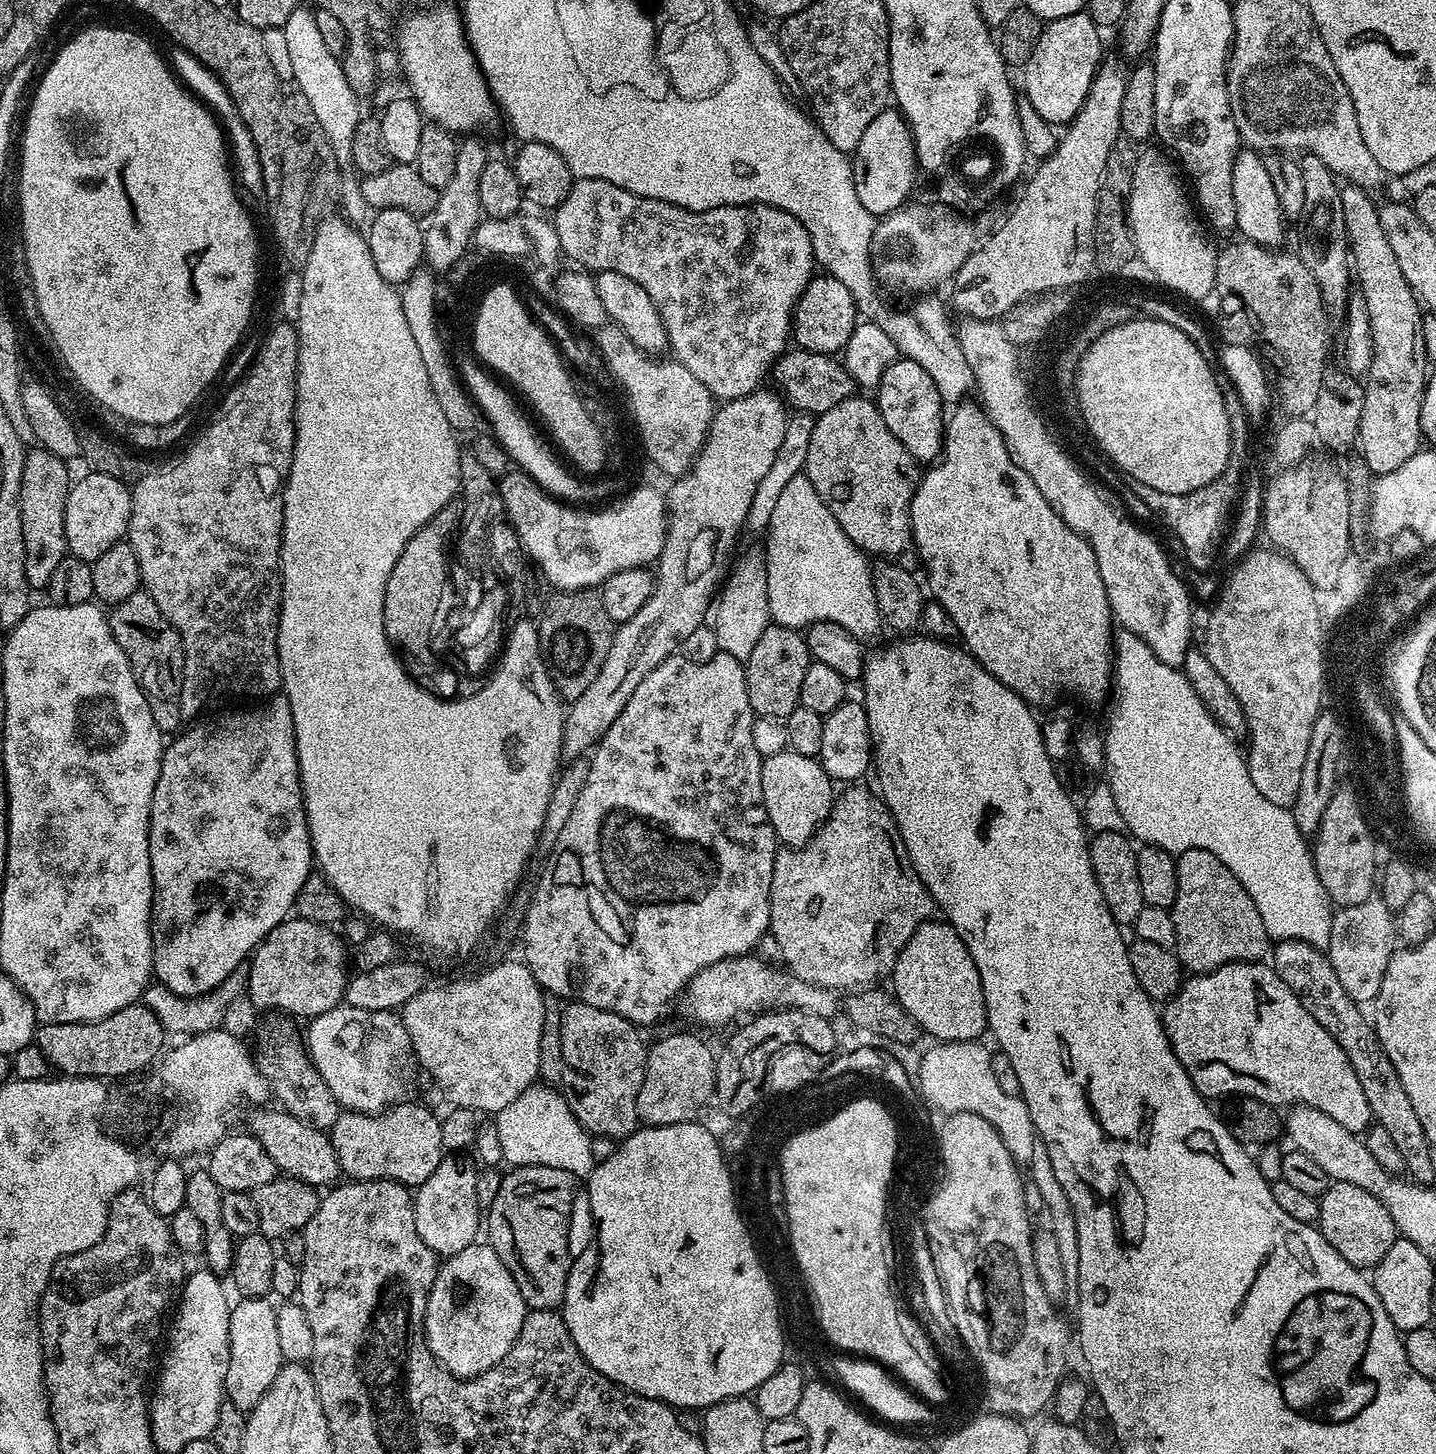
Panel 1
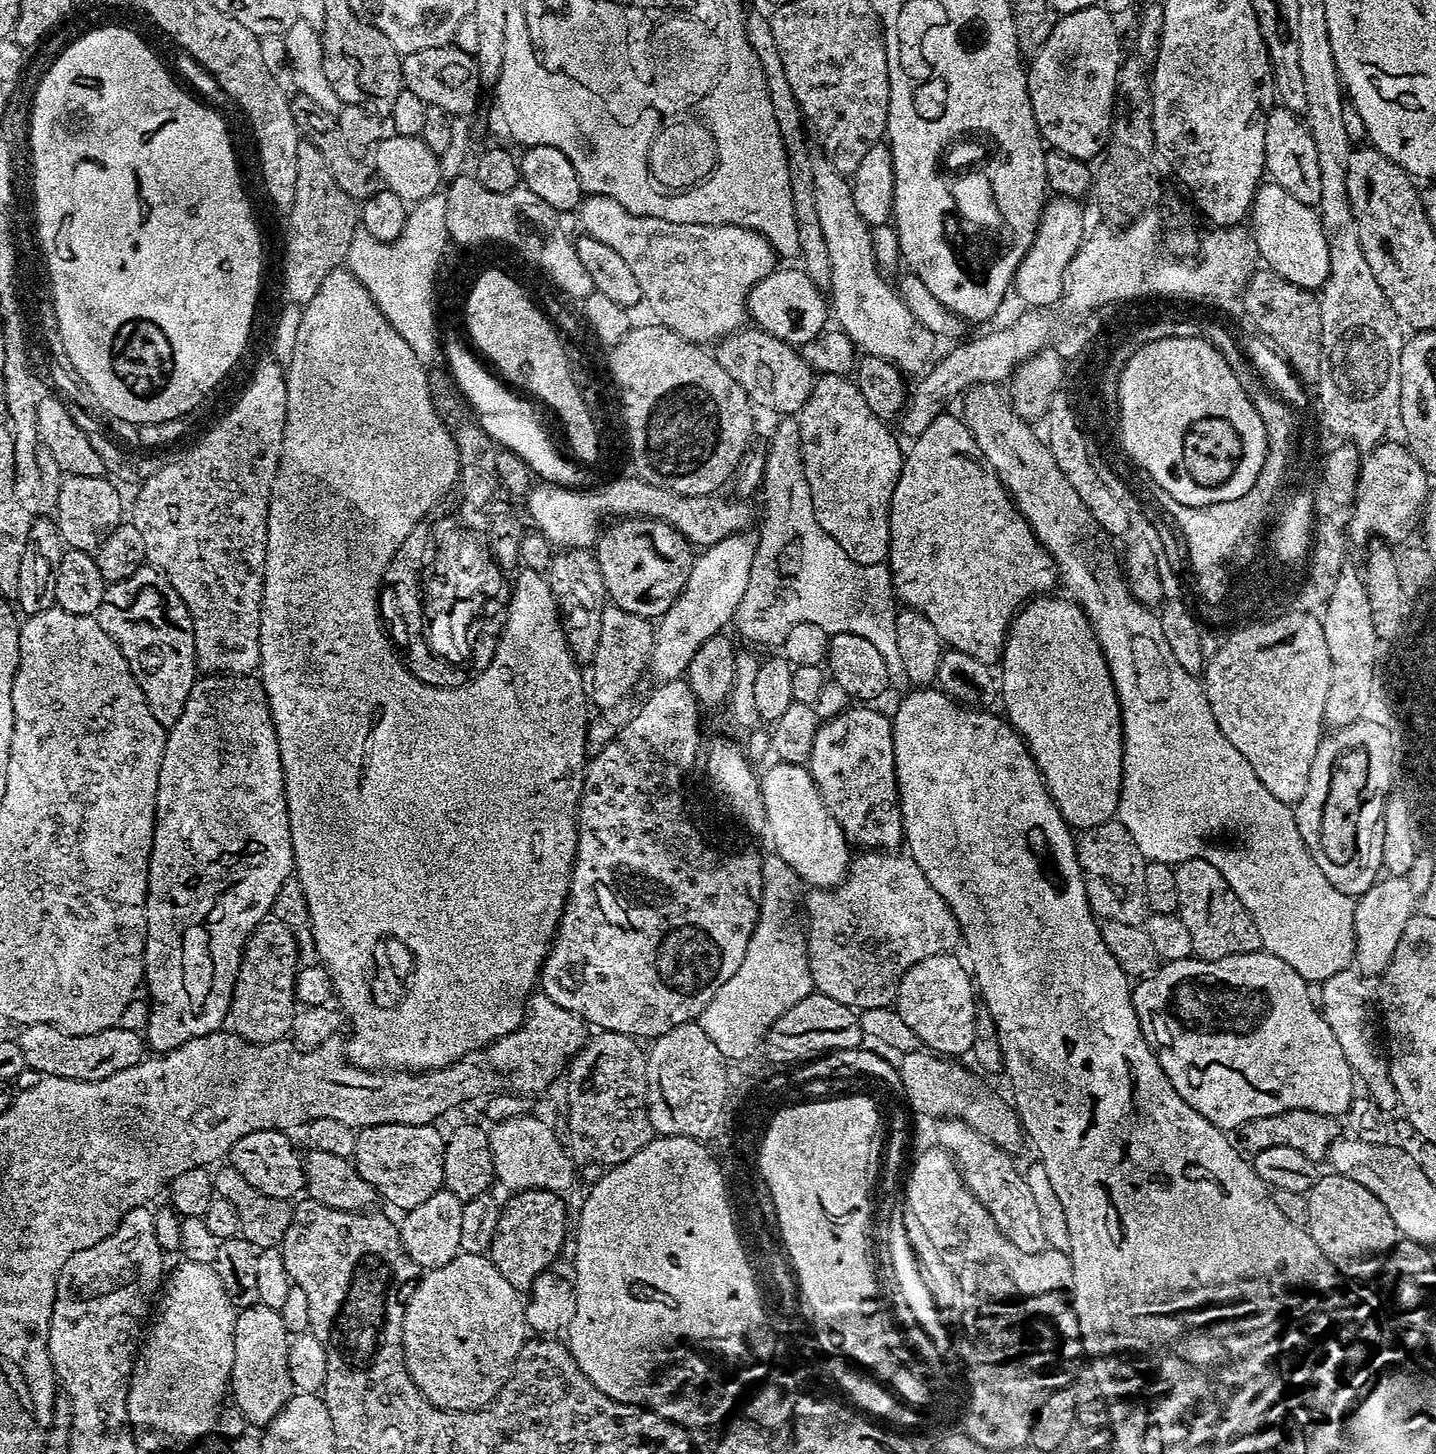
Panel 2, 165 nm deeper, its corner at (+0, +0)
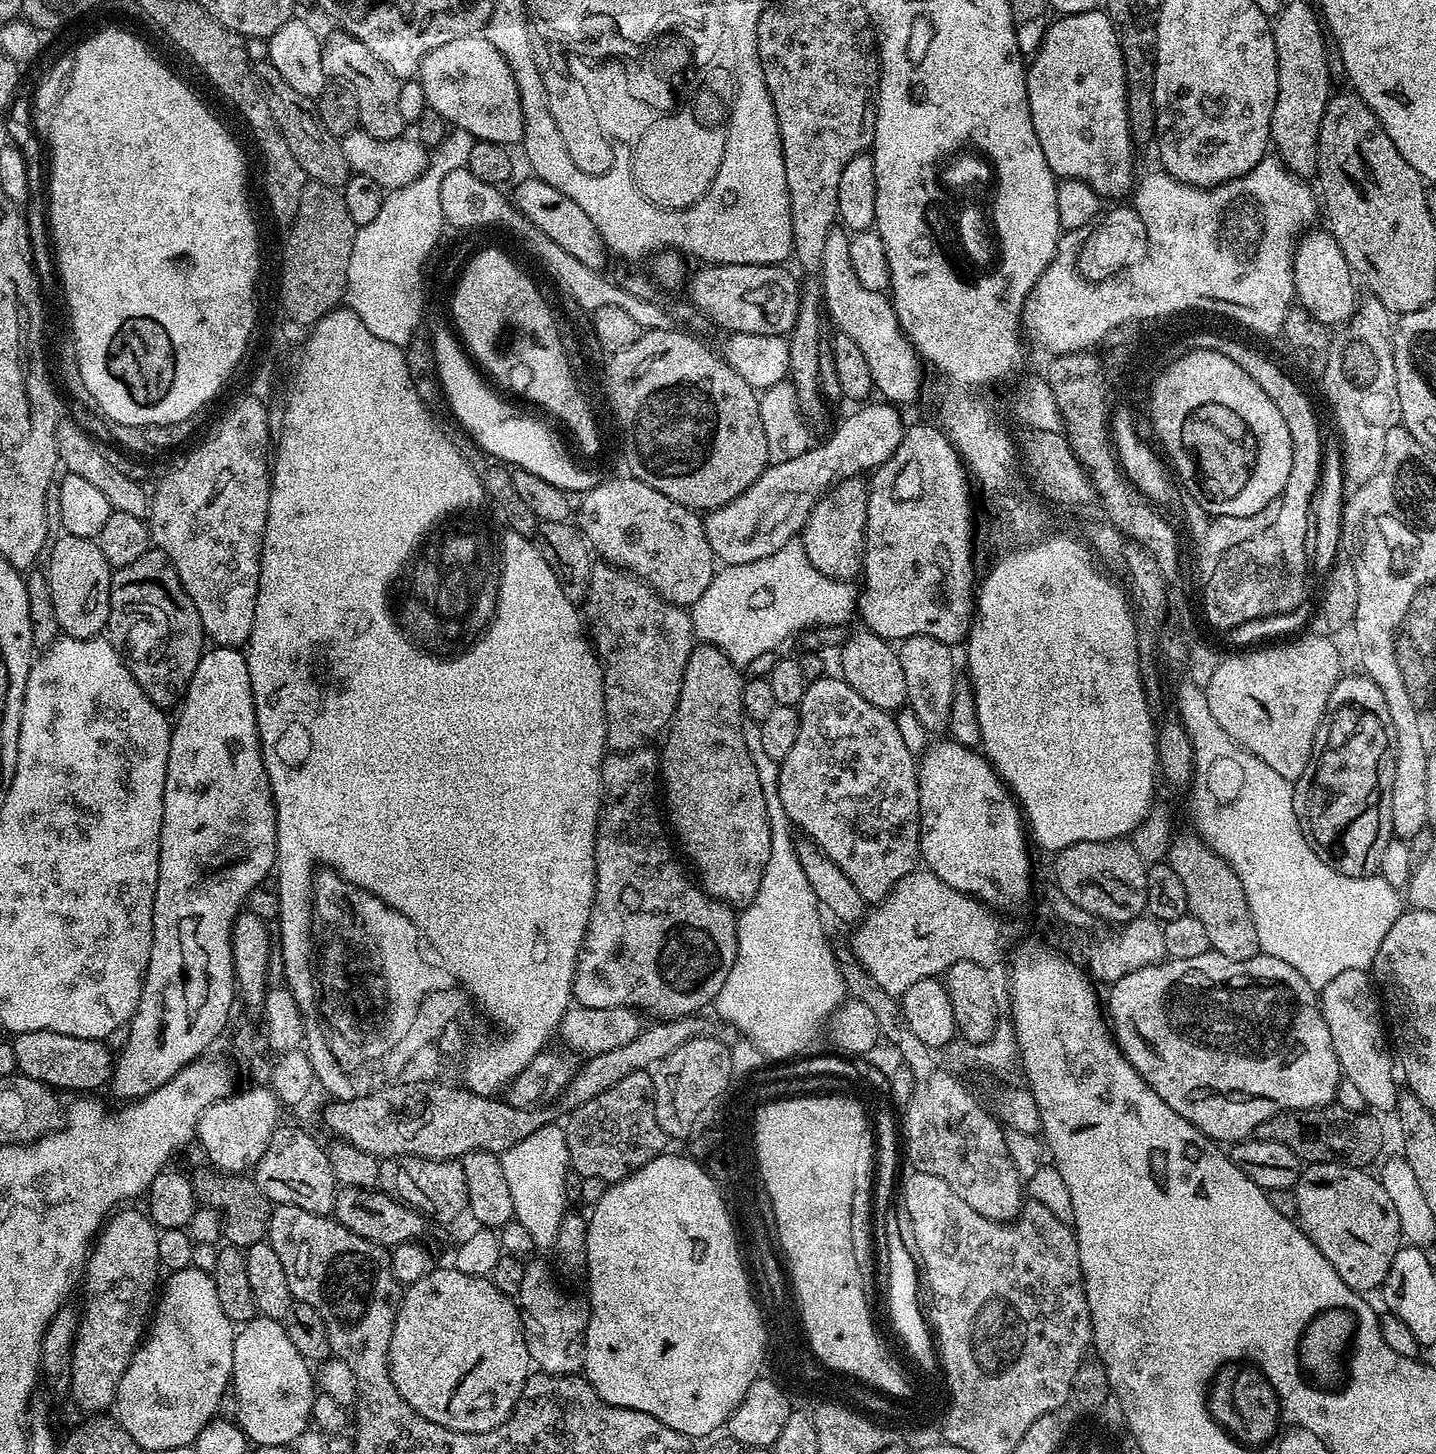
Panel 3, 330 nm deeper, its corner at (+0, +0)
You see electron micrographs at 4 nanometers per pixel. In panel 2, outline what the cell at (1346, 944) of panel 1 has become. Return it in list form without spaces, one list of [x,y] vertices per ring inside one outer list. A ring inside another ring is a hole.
[[[1384,876],[1360,897],[1357,897],[1354,922],[1356,938],[1355,967],[1367,977],[1378,976],[1393,957],[1398,939],[1416,906],[1416,897],[1405,876]]]

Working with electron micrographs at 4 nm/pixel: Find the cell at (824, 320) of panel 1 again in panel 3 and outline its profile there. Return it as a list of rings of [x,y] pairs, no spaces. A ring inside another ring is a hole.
[[[713,264],[691,273],[687,299],[725,333],[784,336],[791,333],[800,309],[801,285],[779,264]]]

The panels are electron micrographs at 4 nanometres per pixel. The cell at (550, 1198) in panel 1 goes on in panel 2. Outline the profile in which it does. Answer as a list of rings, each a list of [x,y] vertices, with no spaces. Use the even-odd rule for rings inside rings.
[[[527,1188],[524,1192],[509,1195],[508,1201],[503,1201],[500,1217],[498,1218],[498,1230],[494,1234],[494,1242],[490,1249],[490,1259],[494,1266],[517,1290],[528,1290],[532,1283],[543,1272],[549,1271],[551,1265],[560,1256],[564,1248],[564,1239],[570,1236],[570,1220],[568,1224],[568,1208],[564,1205],[564,1196],[558,1192],[551,1192],[545,1188]]]

